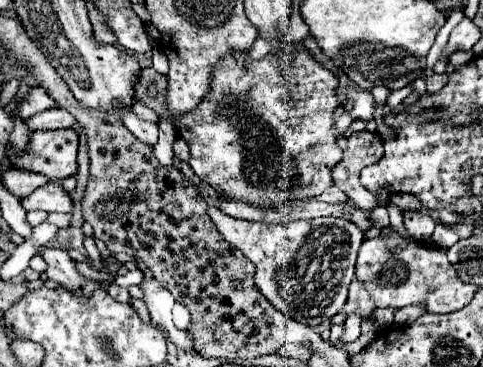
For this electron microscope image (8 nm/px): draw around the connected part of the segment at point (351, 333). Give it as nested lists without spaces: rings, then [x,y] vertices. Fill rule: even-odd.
[[[349,314],[347,322],[345,322],[345,334],[341,336],[341,340],[353,342],[353,340],[357,340],[359,334],[361,334],[361,318],[357,318],[357,314]]]

